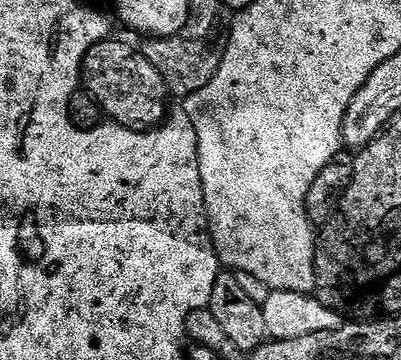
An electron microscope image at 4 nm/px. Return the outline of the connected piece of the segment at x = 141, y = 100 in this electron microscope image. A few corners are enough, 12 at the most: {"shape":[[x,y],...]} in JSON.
{"shape":[[91,45],[81,85],[120,130],[168,116],[161,71],[142,48]]}

